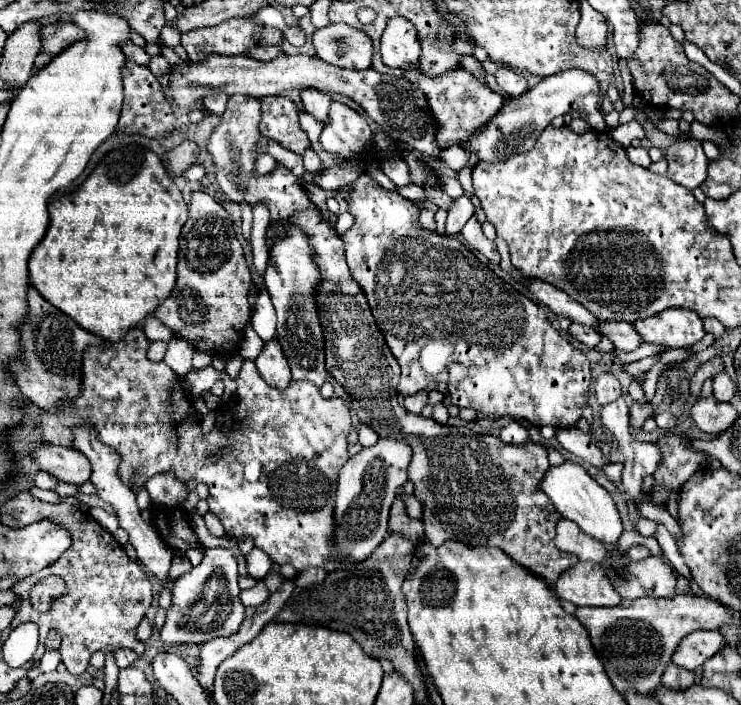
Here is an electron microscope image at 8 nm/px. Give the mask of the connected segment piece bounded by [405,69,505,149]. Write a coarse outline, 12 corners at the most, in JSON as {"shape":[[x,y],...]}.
{"shape":[[407,69],[437,121],[441,149],[469,139],[505,103],[465,69]]}

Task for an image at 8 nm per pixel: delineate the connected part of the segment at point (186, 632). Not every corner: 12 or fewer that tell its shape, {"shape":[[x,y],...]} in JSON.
{"shape":[[207,549],[173,583],[167,645],[239,631],[237,559]]}

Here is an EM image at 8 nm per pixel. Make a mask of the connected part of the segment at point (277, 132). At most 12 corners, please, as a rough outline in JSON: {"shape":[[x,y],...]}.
{"shape":[[287,97],[261,99],[261,135],[303,155],[309,137]]}

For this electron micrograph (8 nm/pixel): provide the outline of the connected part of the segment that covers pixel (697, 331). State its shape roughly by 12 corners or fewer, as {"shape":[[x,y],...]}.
{"shape":[[669,309],[633,323],[645,343],[665,349],[703,339],[695,311]]}

